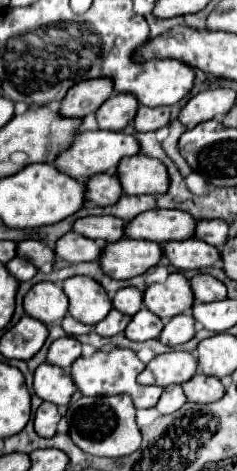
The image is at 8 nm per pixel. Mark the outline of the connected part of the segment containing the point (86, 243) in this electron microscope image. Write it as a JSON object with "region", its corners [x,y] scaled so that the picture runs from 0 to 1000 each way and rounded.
{"region":[[[287,493],[262,505],[236,510],[228,539],[236,548],[262,548],[278,556],[380,556],[422,544],[430,522],[397,510],[371,510],[363,501],[338,501],[321,493]]]}

